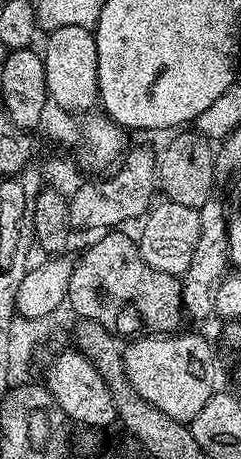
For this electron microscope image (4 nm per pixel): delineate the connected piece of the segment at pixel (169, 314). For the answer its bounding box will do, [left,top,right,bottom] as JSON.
[66,230,184,334]

